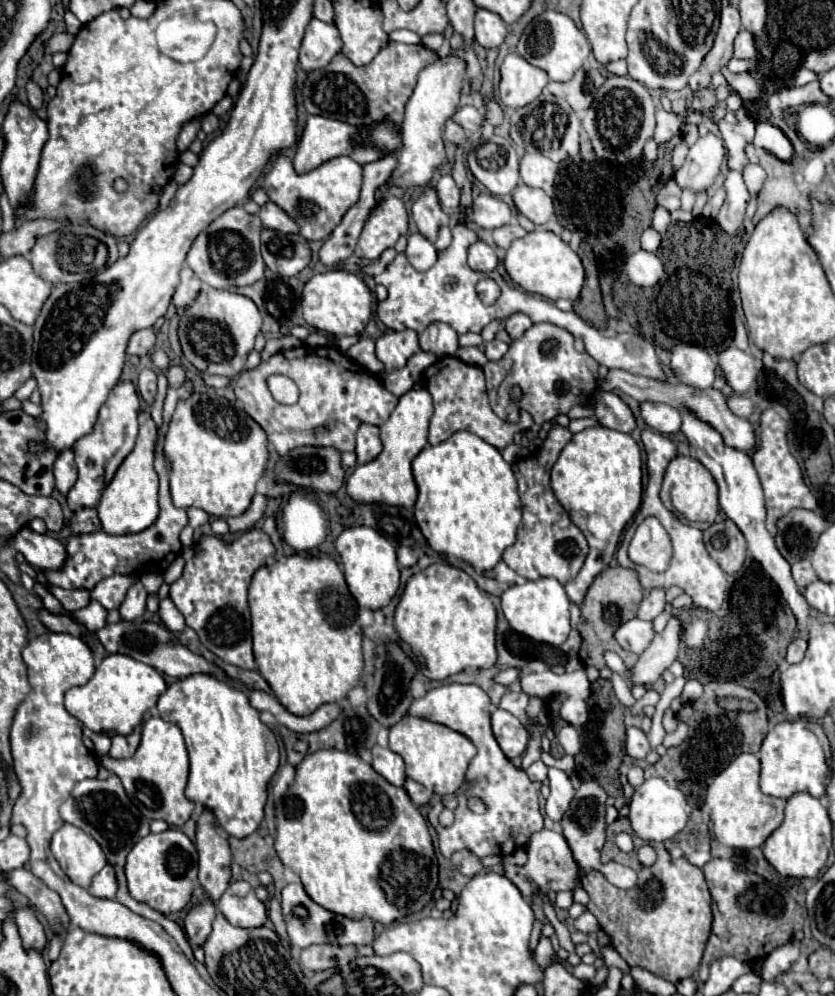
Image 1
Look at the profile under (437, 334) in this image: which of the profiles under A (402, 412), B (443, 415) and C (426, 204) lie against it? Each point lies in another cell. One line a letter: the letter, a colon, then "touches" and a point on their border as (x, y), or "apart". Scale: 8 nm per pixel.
A: apart
B: touches (446, 355)
C: apart

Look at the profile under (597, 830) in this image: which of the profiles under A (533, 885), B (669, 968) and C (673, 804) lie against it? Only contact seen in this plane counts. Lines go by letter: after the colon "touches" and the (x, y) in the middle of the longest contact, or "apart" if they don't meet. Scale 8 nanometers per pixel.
A: touches (571, 850)
B: touches (603, 845)
C: apart

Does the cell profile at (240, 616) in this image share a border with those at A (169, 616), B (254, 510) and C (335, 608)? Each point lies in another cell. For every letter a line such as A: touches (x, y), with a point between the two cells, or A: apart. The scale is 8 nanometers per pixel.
A: touches (178, 610)
B: touches (247, 530)
C: touches (250, 613)

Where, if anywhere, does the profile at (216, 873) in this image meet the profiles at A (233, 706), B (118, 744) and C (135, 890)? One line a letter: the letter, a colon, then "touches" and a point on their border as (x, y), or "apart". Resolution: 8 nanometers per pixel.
A: touches (214, 820)
B: apart
C: touches (198, 862)

